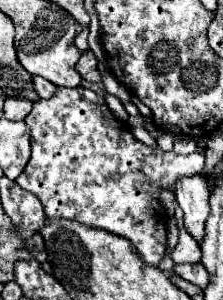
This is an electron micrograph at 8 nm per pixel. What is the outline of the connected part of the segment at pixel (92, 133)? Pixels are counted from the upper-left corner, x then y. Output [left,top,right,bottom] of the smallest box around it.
[16,86,206,266]

